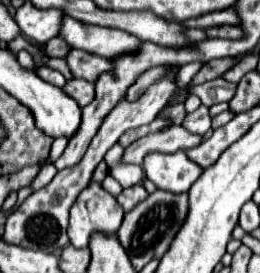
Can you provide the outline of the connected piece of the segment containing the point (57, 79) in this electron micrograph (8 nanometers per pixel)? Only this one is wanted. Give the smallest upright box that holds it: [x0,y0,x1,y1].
[36,66,66,88]

